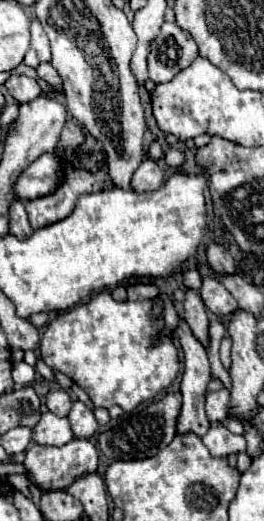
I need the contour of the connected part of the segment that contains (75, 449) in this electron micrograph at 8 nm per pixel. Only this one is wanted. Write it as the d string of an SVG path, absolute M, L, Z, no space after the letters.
M72 439L70 443L62 447L42 447L42 445L30 443L26 451L26 459L24 459L24 469L28 473L28 479L42 491L66 489L88 471L90 473L96 471L96 467L98 467L98 451L86 439Z

